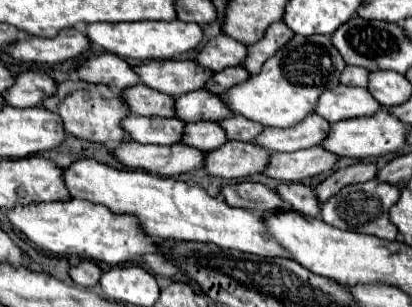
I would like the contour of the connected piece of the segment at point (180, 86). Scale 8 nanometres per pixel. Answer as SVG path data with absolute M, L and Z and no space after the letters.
M149 61L135 67L141 81L151 89L157 89L165 95L179 97L189 91L203 89L205 83L213 77L213 71L195 63L195 61Z

